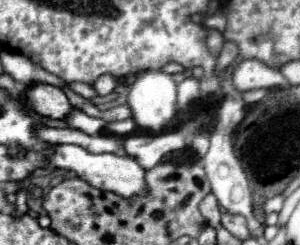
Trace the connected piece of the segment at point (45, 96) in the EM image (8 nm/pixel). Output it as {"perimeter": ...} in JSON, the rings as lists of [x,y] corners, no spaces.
{"perimeter":[[[46,83],[28,85],[26,103],[38,115],[50,117],[50,119],[64,119],[72,111],[72,105],[68,103],[66,95],[58,87],[52,87]]]}

